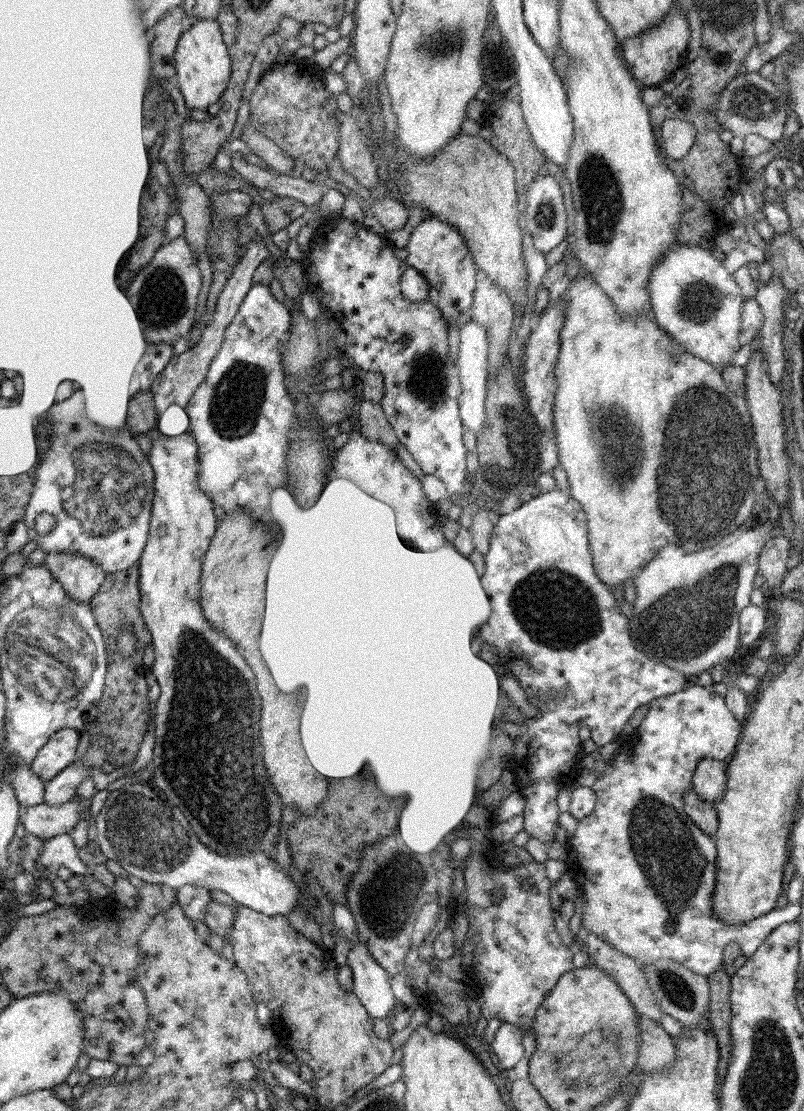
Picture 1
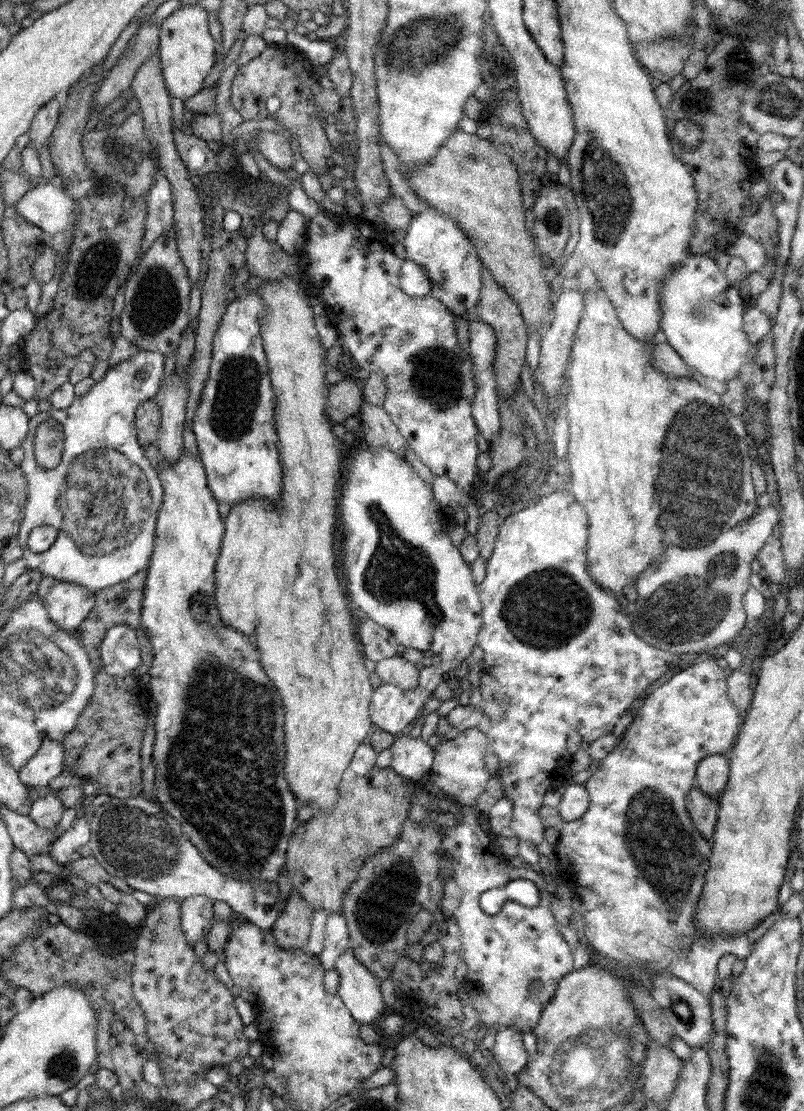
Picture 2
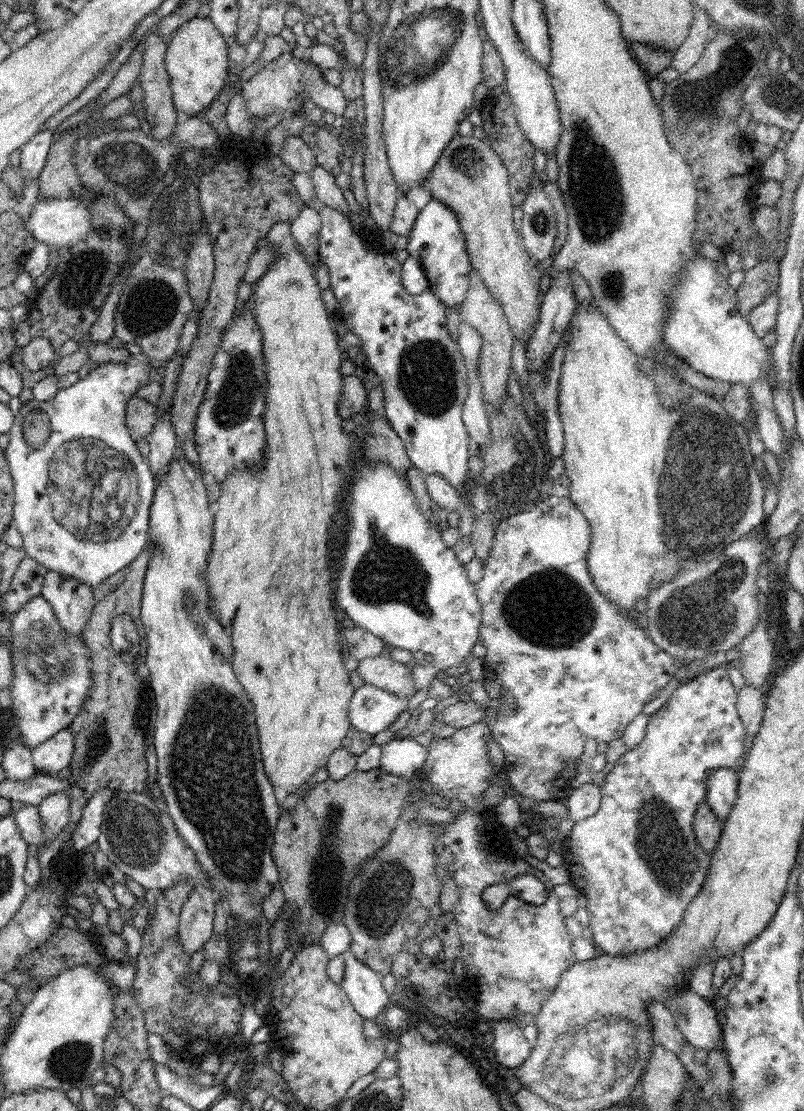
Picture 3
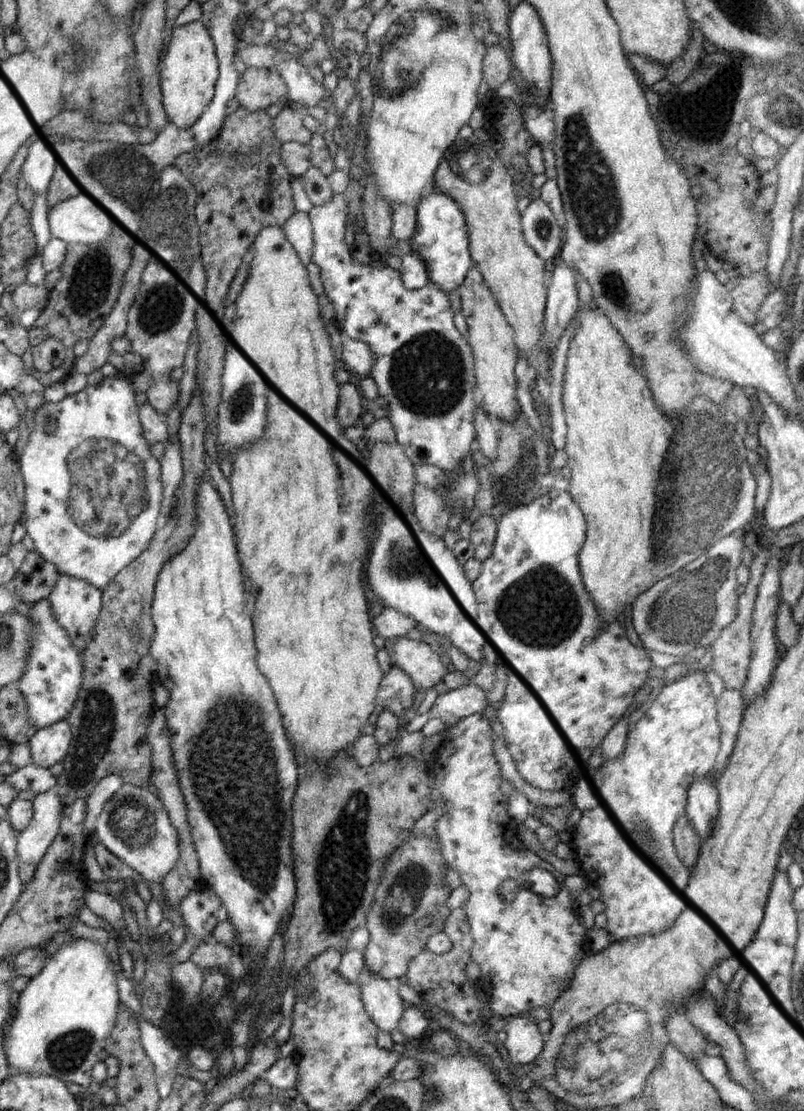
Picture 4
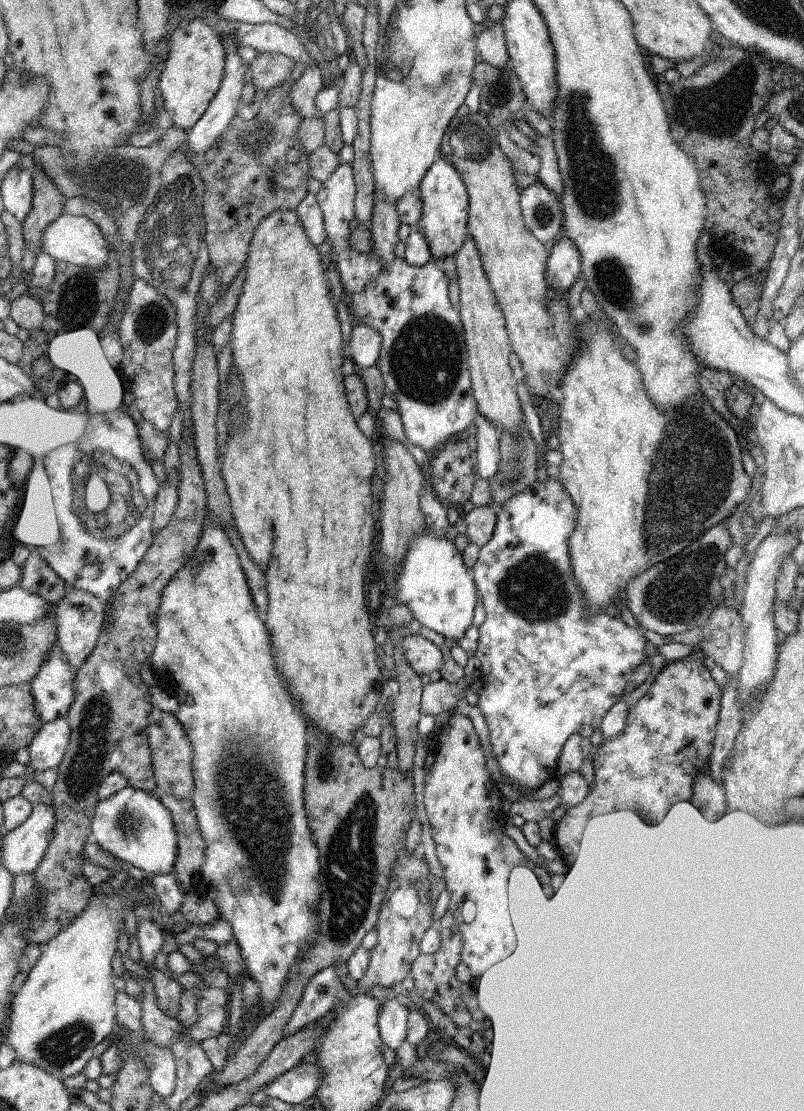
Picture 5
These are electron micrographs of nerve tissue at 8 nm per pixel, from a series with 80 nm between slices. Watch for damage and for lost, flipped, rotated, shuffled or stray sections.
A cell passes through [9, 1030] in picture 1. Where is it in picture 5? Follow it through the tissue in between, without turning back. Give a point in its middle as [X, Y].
[65, 1008]

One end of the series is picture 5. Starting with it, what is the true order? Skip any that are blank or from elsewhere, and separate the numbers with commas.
5, 4, 3, 2, 1

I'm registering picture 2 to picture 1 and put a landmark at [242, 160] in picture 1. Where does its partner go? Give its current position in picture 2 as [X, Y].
[229, 143]

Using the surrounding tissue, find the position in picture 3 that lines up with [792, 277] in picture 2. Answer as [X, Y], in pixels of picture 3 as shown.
[791, 274]

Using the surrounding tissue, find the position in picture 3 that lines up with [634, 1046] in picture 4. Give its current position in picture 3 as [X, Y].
[624, 1051]

